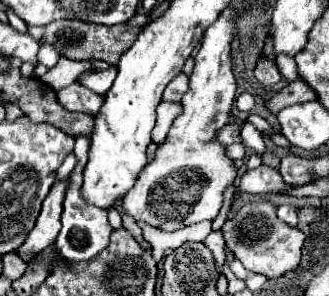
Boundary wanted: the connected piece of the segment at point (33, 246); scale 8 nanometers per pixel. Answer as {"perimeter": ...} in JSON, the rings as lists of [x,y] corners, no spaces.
{"perimeter":[[[69,181],[57,183],[51,189],[51,193],[45,197],[45,203],[41,207],[35,227],[27,235],[25,243],[17,249],[17,255],[25,263],[29,263],[33,259],[33,255],[37,255],[47,245],[51,245],[57,237],[57,231],[61,231],[61,199],[65,195],[65,183],[69,183]]]}

